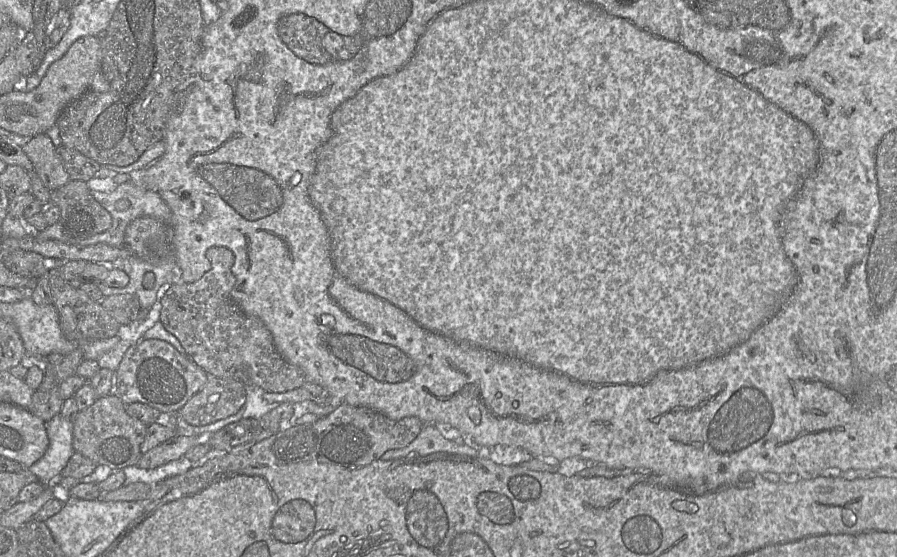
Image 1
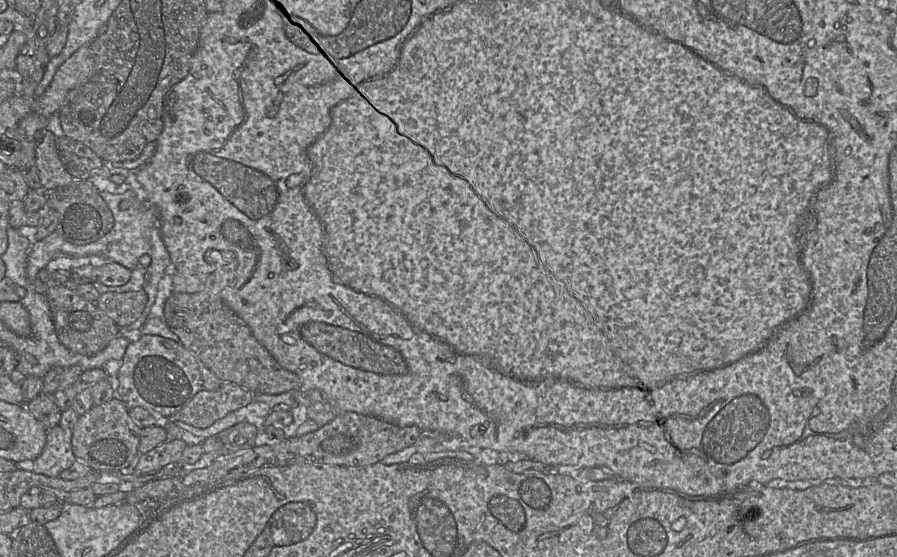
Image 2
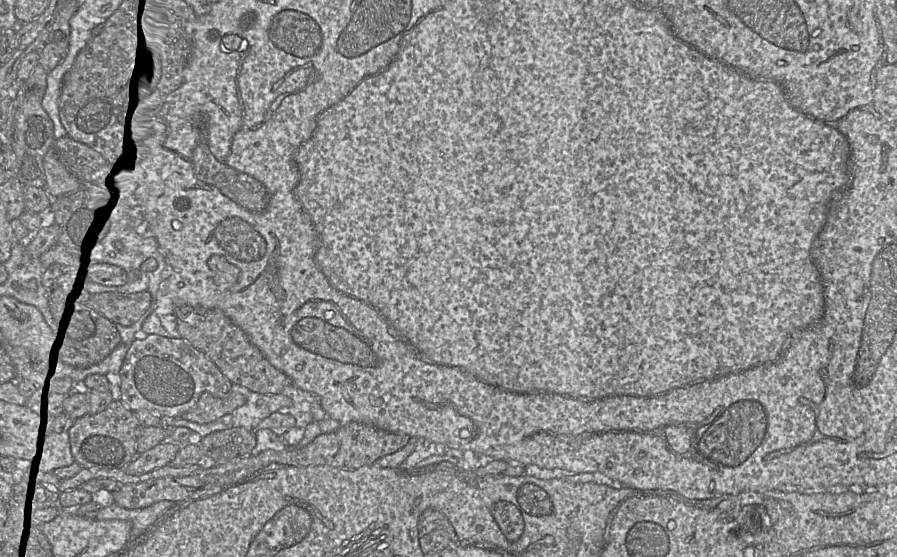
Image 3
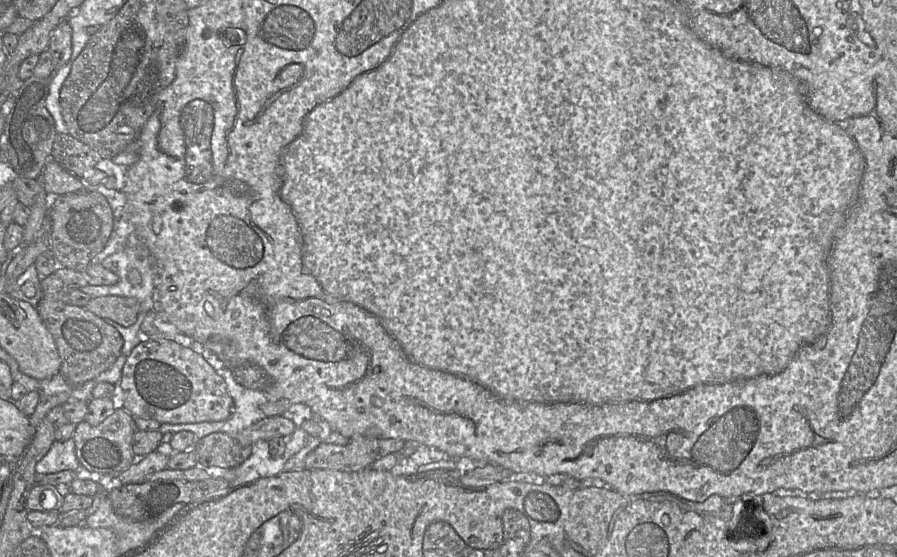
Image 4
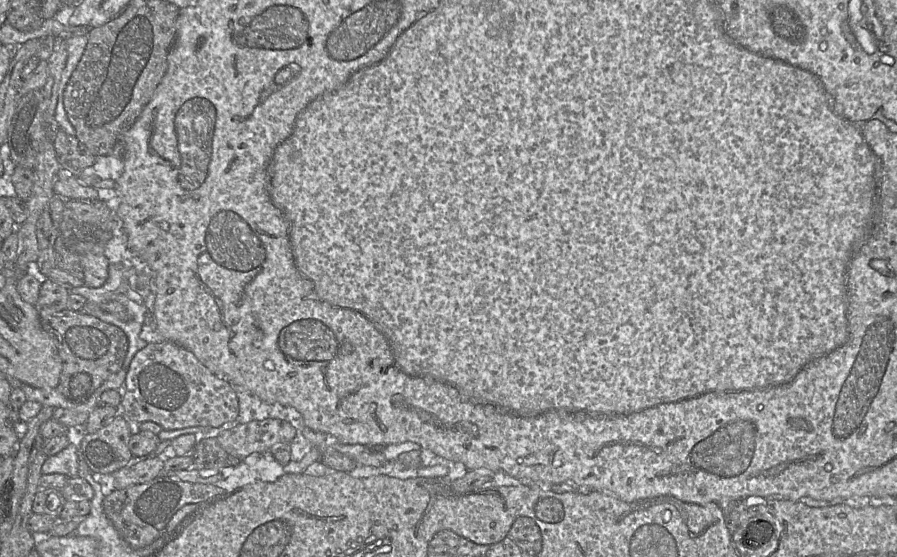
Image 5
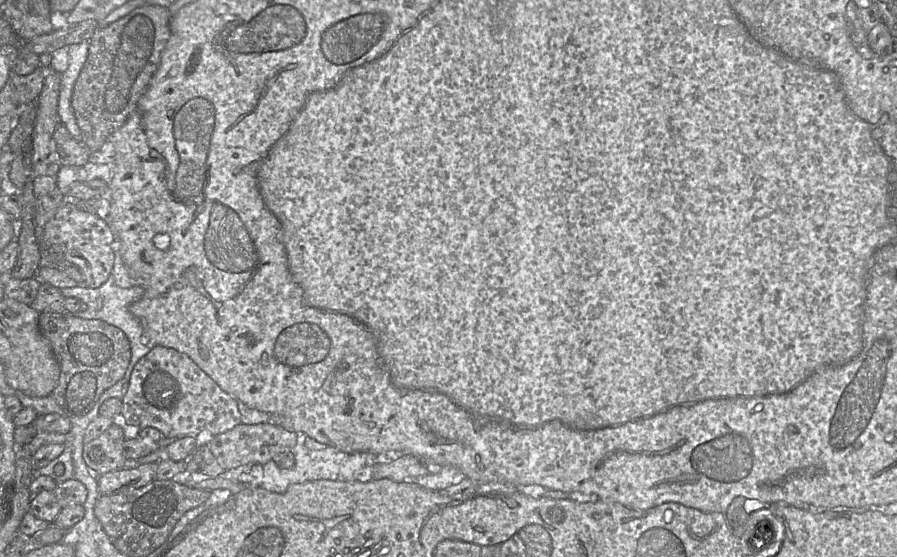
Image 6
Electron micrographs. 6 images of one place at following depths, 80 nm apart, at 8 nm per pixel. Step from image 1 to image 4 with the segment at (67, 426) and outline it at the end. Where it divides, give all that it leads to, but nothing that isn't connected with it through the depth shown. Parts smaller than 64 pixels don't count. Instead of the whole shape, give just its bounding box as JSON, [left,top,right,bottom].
[36,438,81,474]

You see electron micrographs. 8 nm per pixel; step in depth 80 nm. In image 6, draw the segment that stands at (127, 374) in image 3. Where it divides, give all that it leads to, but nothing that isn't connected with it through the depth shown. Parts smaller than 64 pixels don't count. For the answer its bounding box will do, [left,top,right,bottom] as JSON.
[121,345,241,438]

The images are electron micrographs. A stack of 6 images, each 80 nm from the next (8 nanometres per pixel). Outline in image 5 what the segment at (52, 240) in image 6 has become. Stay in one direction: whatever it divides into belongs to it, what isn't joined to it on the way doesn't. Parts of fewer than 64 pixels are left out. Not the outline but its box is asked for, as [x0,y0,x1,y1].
[74,242,109,288]

